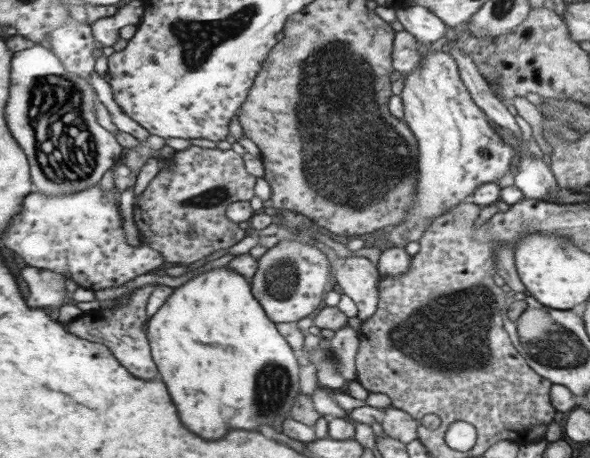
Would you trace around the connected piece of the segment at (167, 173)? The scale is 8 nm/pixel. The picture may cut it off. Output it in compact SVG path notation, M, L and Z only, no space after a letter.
M191 145L175 152L172 160L174 165L162 169L135 201L134 220L146 242L159 250L167 262L188 265L244 240L248 230L242 230L227 215L230 205L249 202L255 196L257 177L248 172L243 155L232 149Z

